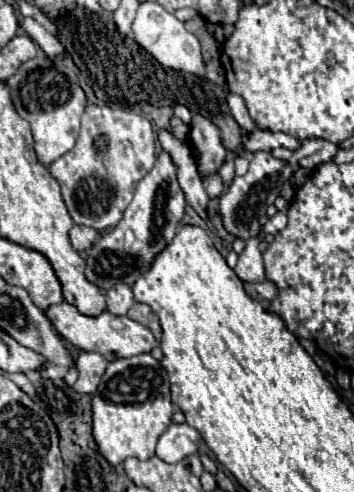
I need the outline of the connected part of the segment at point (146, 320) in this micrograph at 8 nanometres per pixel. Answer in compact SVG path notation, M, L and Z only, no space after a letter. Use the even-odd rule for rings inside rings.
M136 303L130 311L128 311L128 317L142 323L144 327L148 327L152 331L152 335L156 337L156 341L160 341L160 335L162 335L162 329L160 329L160 321L156 317L156 313L152 313L152 309L148 309L148 305L140 305Z

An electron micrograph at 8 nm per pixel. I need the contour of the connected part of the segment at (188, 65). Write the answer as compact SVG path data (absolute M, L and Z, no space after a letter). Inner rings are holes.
M144 1L144 3L140 3L140 9L136 13L132 31L134 31L136 43L142 49L146 49L164 69L186 71L186 73L192 73L192 75L202 77L206 81L212 81L216 85L224 85L226 79L224 79L224 69L222 69L220 61L204 61L202 51L200 51L200 41L196 39L196 35L192 35L190 31L186 31L184 23L178 21L172 13L168 13L156 1Z

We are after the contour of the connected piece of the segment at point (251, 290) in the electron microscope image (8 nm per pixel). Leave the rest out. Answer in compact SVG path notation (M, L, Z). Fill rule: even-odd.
M264 281L264 283L244 283L246 291L250 297L258 299L258 301L266 301L266 305L278 295L278 289L272 281Z

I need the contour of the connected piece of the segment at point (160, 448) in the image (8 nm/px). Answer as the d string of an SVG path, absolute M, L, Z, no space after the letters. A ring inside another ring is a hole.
M172 423L160 435L156 445L156 455L166 463L178 463L184 457L196 453L198 445L200 445L200 433L196 433L196 429L192 429L186 423L184 425Z

